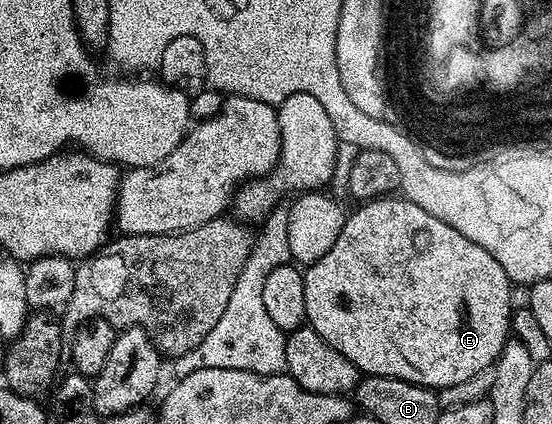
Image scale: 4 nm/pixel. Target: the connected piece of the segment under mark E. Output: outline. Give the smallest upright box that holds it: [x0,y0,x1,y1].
[304,198,515,390]

